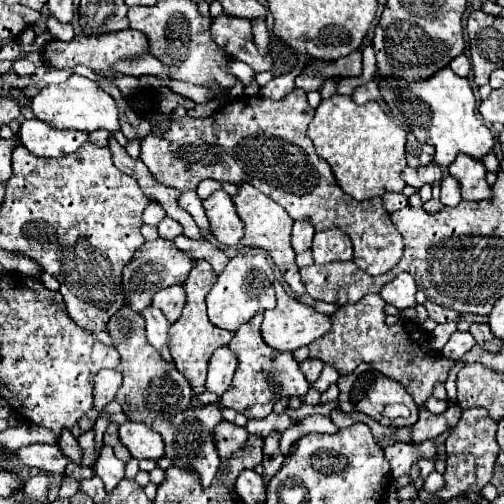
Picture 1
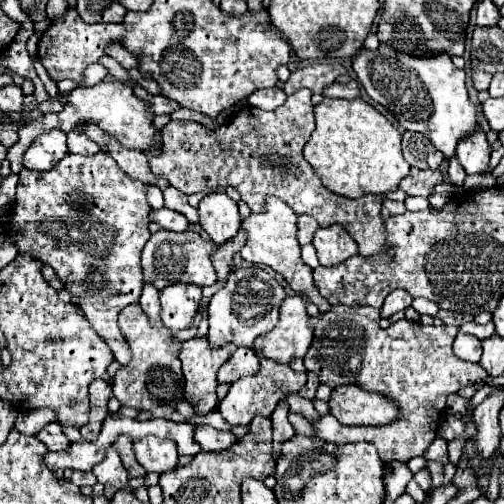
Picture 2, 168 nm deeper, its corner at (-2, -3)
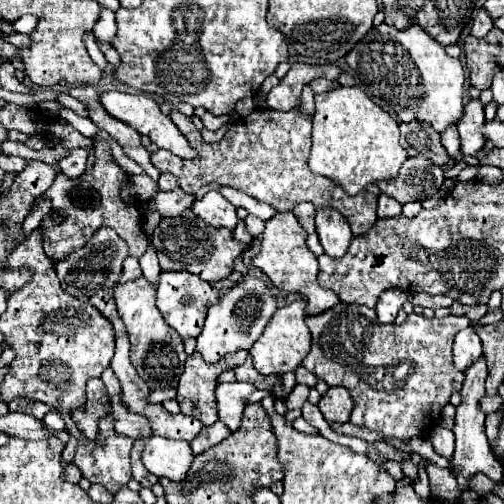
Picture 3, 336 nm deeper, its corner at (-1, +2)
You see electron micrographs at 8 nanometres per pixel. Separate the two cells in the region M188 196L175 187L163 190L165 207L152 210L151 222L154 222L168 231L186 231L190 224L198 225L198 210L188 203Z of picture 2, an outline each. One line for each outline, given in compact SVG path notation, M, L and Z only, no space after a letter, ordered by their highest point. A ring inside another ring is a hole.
M171 186L163 190L164 205L173 211L185 215L186 220L189 221L190 224L195 223L198 225L198 210L188 203L188 196L189 195L182 193L182 191L179 191L179 189Z
M162 207L151 212L151 222L154 222L168 231L181 232L186 231L189 227L189 221L182 213L178 213L169 209L169 207Z

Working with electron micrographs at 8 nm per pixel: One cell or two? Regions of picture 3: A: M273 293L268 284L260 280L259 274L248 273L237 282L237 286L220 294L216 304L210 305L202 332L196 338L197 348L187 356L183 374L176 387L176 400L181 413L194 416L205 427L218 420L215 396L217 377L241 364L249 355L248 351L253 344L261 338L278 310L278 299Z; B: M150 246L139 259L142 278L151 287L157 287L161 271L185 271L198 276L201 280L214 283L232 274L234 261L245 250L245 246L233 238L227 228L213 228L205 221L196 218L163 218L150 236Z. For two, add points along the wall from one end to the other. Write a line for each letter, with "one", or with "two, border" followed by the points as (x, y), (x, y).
A: two, border (196, 349), (208, 363), (215, 362), (236, 349), (244, 348), (247, 351)
B: two, border (151, 244), (157, 257), (162, 270)

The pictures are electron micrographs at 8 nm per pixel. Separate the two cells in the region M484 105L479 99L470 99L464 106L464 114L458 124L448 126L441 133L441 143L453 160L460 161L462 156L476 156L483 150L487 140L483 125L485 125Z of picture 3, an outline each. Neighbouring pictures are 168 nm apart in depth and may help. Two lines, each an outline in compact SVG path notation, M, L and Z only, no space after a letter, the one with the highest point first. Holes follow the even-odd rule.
M470 99L464 106L461 120L456 124L462 156L476 156L487 142L482 132L486 123L483 108L479 99Z
M456 125L448 126L448 128L441 133L440 138L450 159L453 158L453 160L460 161L460 159L462 159L462 153Z

